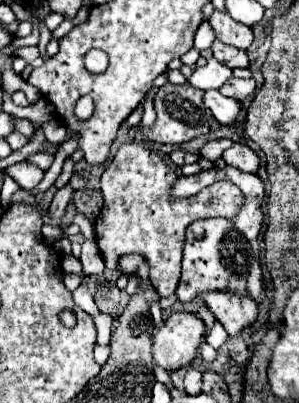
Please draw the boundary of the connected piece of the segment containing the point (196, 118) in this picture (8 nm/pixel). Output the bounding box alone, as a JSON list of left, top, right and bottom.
[147,84,211,144]

